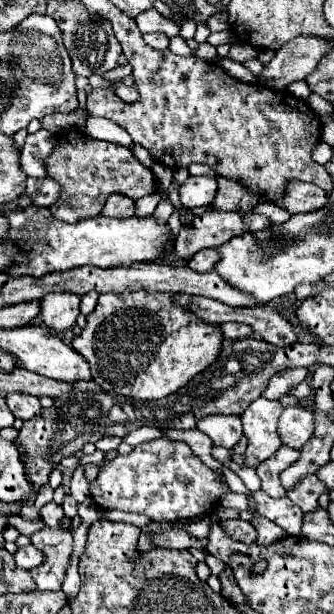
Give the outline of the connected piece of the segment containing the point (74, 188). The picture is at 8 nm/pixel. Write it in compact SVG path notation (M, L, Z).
M67 130L59 134L57 148L47 158L47 176L57 180L63 188L59 202L49 206L51 214L57 220L75 224L79 220L95 218L107 196L111 194L123 194L133 200L139 200L147 194L155 192L155 176L149 168L145 168L129 148L105 142L105 140L93 140L77 130Z

